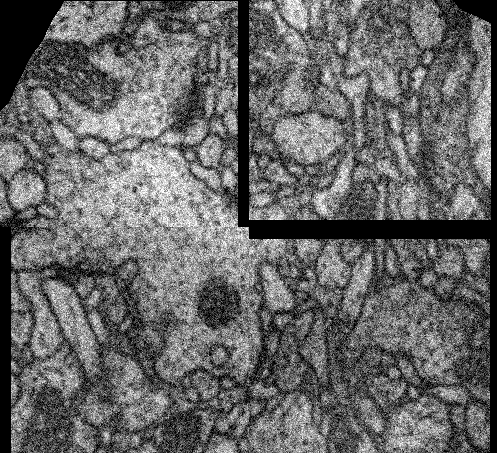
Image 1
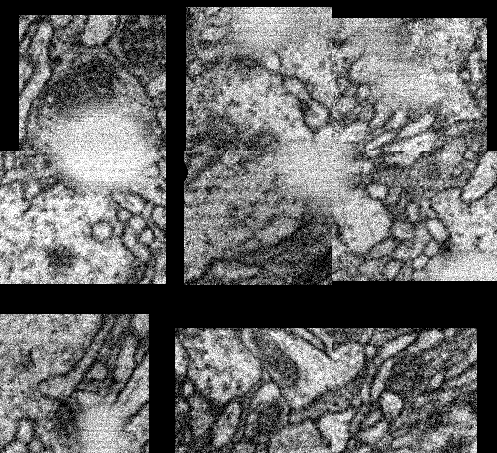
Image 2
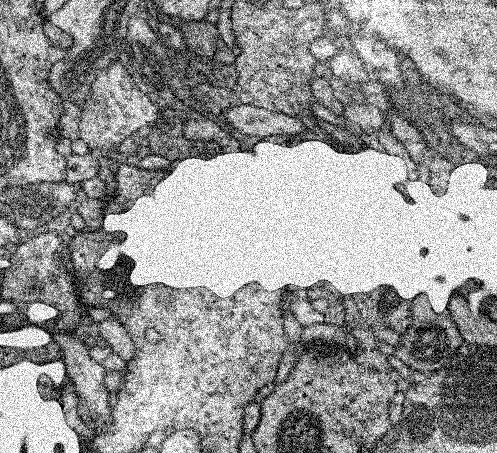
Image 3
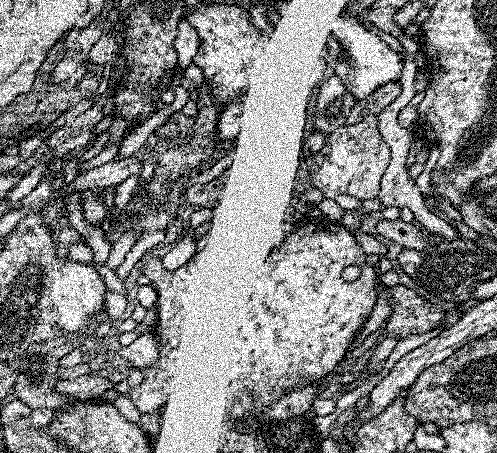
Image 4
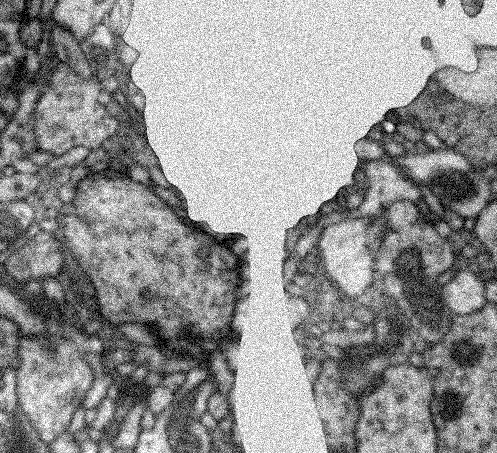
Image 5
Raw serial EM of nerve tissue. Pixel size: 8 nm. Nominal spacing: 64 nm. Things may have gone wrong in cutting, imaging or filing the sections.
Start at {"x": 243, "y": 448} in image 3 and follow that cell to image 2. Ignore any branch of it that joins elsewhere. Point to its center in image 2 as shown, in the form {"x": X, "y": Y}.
{"x": 324, "y": 137}

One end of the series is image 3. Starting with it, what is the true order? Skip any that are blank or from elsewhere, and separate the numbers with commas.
3, 1, 2, 4, 5

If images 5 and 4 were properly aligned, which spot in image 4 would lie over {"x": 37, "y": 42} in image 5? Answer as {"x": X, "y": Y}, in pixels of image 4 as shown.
{"x": 412, "y": 92}

